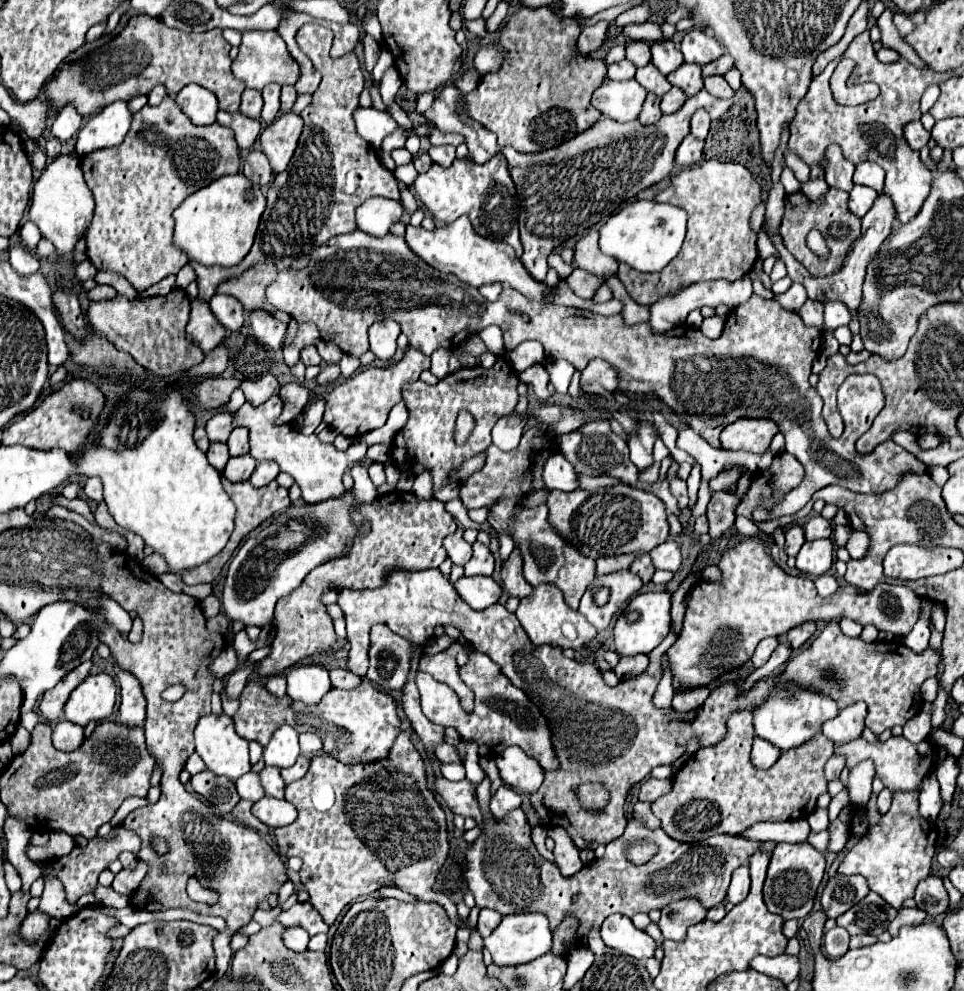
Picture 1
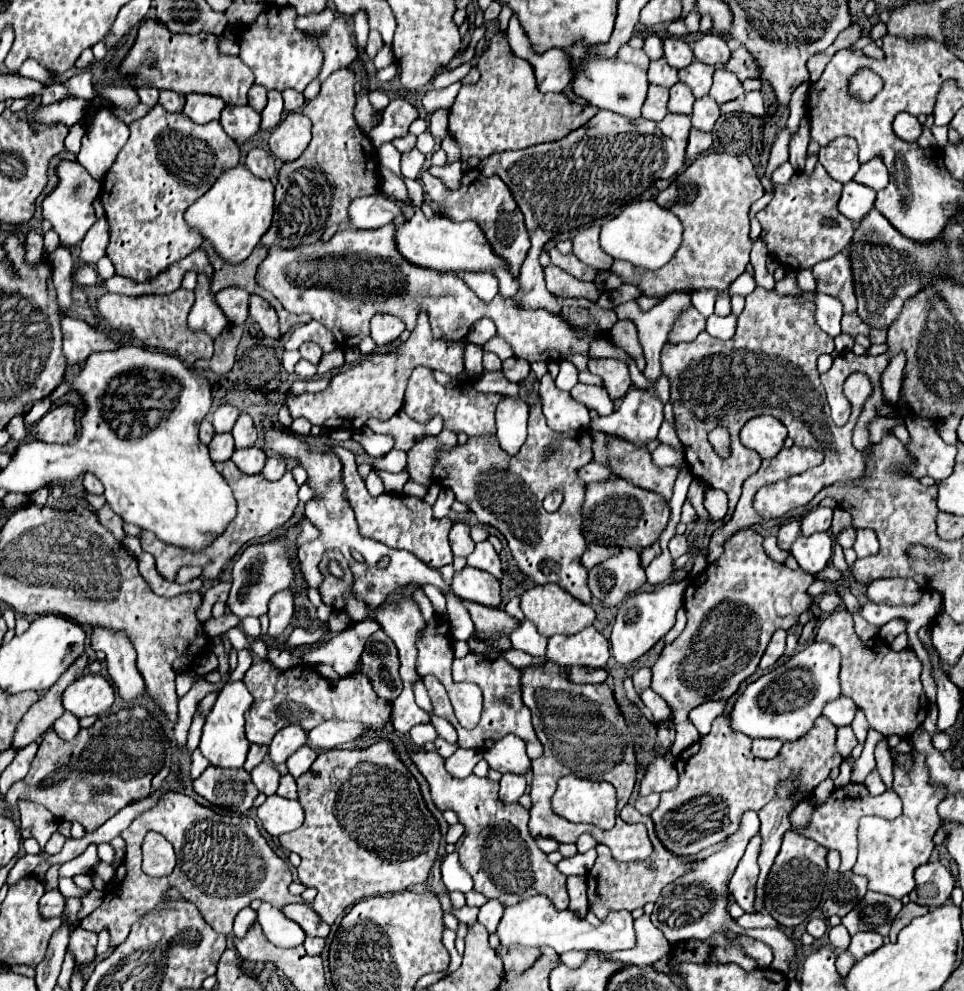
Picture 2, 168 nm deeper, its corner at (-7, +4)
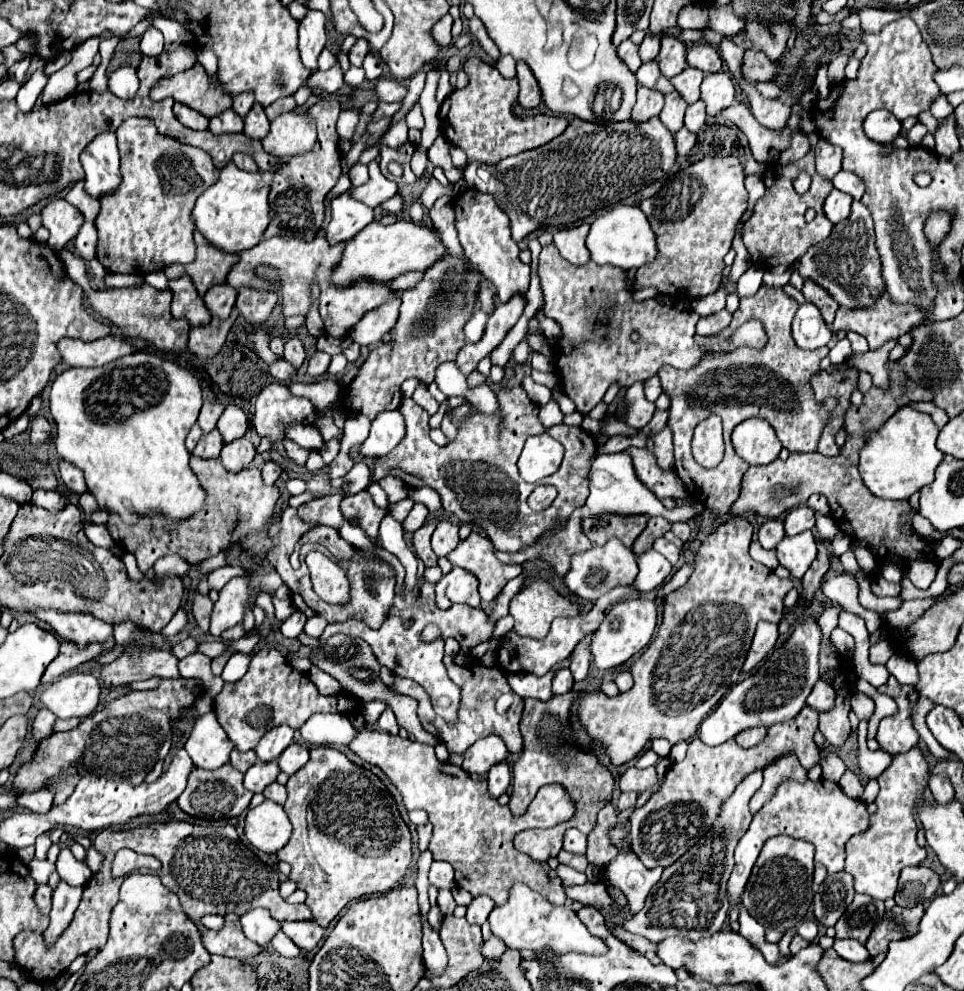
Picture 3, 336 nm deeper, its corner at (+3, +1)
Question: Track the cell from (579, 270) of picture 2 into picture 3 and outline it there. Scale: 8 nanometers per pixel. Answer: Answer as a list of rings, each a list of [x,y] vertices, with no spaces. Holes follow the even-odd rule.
[[[553,243],[545,245],[541,251],[537,275],[543,291],[543,305],[539,309],[561,327],[561,339],[557,341],[559,349],[553,359],[561,377],[561,389],[581,415],[587,415],[613,383],[629,387],[637,381],[651,379],[663,365],[689,369],[707,353],[729,353],[737,347],[761,349],[767,343],[763,323],[751,319],[725,343],[697,345],[693,335],[699,315],[693,309],[679,311],[677,307],[663,305],[655,299],[649,299],[649,303],[633,301],[633,287],[627,289],[627,273],[623,269],[609,265],[601,267],[593,261],[579,267],[571,265],[559,255]],[[633,331],[639,335],[637,341],[631,339]]]

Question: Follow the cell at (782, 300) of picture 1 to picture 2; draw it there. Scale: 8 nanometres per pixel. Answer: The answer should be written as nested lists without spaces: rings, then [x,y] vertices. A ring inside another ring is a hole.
[[[799,270],[799,272],[797,272],[797,286],[799,286],[803,292],[815,290],[815,278],[813,278],[811,270]]]

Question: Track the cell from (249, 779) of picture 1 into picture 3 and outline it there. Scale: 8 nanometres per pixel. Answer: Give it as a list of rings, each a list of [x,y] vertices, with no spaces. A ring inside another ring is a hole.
[[[257,761],[253,767],[247,769],[245,773],[245,789],[253,791],[253,793],[263,793],[263,789],[267,785],[271,785],[279,775],[279,765],[277,761]]]

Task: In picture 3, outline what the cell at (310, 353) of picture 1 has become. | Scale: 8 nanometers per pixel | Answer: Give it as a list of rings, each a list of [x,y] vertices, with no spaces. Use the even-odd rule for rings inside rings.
[[[291,337],[291,339],[285,341],[285,355],[283,355],[283,359],[289,361],[293,367],[301,367],[301,363],[305,361],[305,349],[303,349],[301,339]]]

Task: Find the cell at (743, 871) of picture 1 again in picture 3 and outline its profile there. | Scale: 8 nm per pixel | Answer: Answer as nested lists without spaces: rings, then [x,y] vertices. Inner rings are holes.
[[[787,779],[777,787],[775,795],[753,815],[753,821],[751,821],[747,833],[741,837],[741,841],[735,849],[735,869],[729,877],[727,891],[729,891],[731,899],[735,901],[735,905],[741,911],[741,917],[739,917],[741,929],[739,929],[739,933],[747,941],[751,941],[753,947],[757,947],[763,953],[767,963],[771,963],[771,965],[785,963],[787,957],[779,955],[777,945],[765,943],[765,927],[757,925],[757,921],[749,913],[745,913],[745,909],[741,905],[741,893],[745,889],[745,883],[747,883],[749,873],[751,873],[757,857],[759,857],[759,851],[761,851],[763,843],[769,837],[783,835],[783,833],[789,835],[789,837],[805,839],[805,841],[815,845],[815,863],[825,865],[825,869],[829,873],[839,873],[843,869],[843,861],[845,861],[845,843],[847,843],[847,839],[861,833],[861,831],[867,831],[867,829],[869,829],[869,813],[867,813],[865,803],[859,801],[859,799],[849,799],[837,783],[827,781],[827,779],[819,779],[817,783],[813,783],[811,779],[807,779],[805,783],[799,783],[795,779]]]

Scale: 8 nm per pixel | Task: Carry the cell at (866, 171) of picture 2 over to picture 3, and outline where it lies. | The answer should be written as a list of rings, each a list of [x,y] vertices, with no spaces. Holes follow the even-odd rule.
[[[839,171],[833,177],[833,187],[847,193],[847,195],[851,195],[855,201],[859,201],[861,195],[865,193],[865,187],[863,187],[861,179],[855,173],[849,173],[849,171]]]

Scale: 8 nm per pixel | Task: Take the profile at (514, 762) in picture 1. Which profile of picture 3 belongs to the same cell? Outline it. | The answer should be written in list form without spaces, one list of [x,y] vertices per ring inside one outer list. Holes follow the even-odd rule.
[[[487,735],[485,739],[479,739],[465,751],[465,761],[461,767],[467,773],[481,775],[481,773],[487,773],[493,765],[505,761],[507,755],[509,751],[505,743],[497,735]]]

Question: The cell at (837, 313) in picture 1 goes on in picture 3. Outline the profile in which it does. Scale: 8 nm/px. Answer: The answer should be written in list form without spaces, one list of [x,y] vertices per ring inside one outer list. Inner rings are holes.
[[[805,303],[799,307],[791,325],[791,333],[797,347],[801,349],[819,349],[833,337],[831,329],[821,319],[821,313],[813,303]]]

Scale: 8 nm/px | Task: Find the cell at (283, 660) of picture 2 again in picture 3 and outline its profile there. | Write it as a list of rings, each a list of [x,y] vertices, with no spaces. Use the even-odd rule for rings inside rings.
[[[211,641],[200,643],[197,648],[197,652],[203,653],[211,659],[223,655],[227,651],[227,645],[221,641]]]

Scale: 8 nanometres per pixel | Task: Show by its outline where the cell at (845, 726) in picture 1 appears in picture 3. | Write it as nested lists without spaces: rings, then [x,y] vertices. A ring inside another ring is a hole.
[[[819,679],[811,691],[811,695],[807,697],[807,705],[811,705],[815,711],[829,711],[833,707],[835,701],[835,689],[831,683],[825,683],[823,679]]]

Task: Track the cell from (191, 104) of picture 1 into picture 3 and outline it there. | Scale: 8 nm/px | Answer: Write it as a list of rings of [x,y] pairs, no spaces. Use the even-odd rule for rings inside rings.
[[[175,103],[173,113],[175,113],[175,115],[177,115],[177,119],[179,119],[185,127],[189,127],[189,129],[195,129],[195,131],[205,131],[205,129],[209,127],[209,119],[207,119],[207,117],[203,117],[201,113],[193,111],[193,109],[191,109],[191,107],[187,107],[187,105]]]

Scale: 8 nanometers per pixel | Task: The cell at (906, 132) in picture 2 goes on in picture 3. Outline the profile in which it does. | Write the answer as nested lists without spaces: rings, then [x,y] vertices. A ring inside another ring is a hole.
[[[877,109],[869,113],[869,117],[863,123],[863,129],[869,139],[875,139],[877,143],[889,143],[901,133],[901,123],[895,119],[893,113]]]

